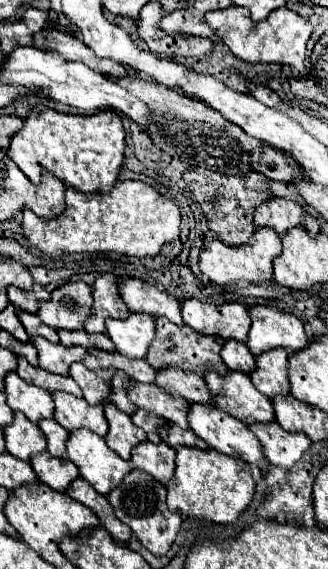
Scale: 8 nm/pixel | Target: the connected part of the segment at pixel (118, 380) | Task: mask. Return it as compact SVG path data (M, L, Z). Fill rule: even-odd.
M115 372L115 376L111 378L111 396L109 396L109 400L121 410L121 412L125 412L125 414L133 414L135 410L137 410L137 406L135 404L131 404L131 400L127 398L127 390L125 390L125 374L123 372Z

